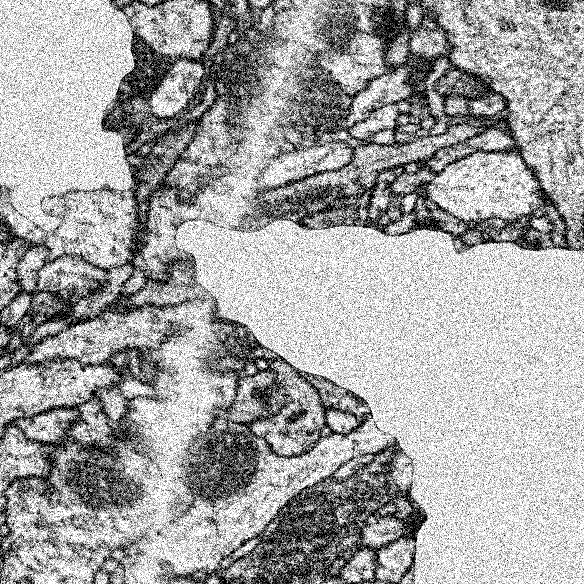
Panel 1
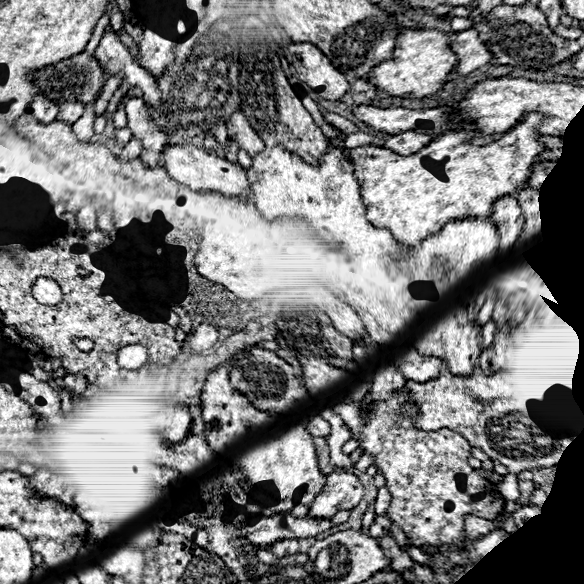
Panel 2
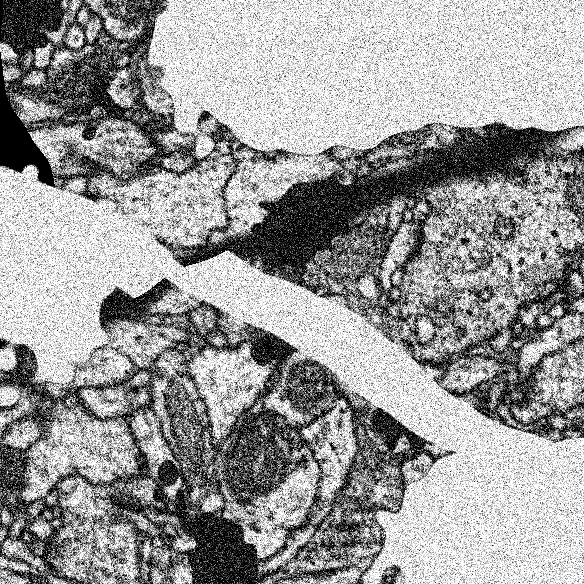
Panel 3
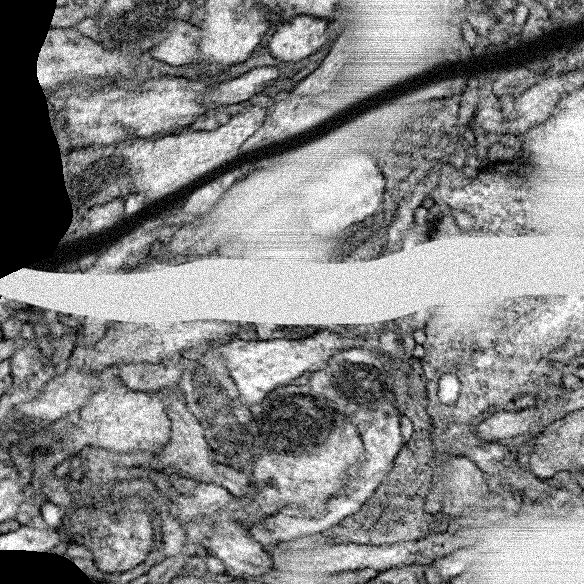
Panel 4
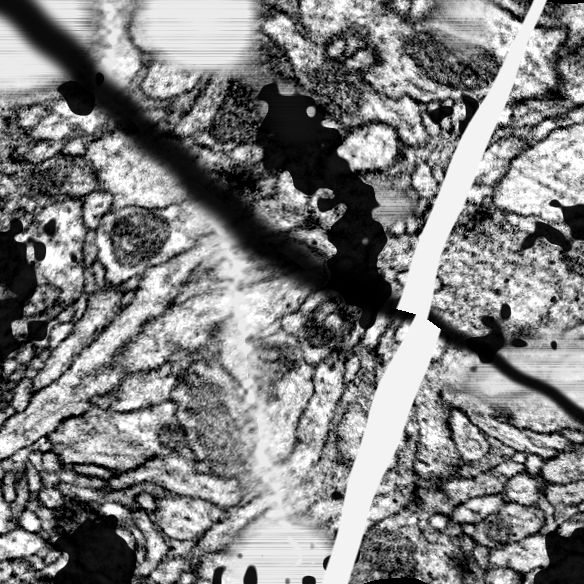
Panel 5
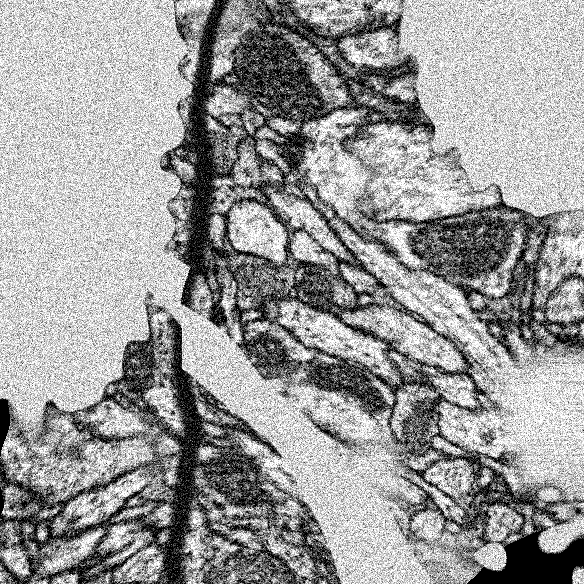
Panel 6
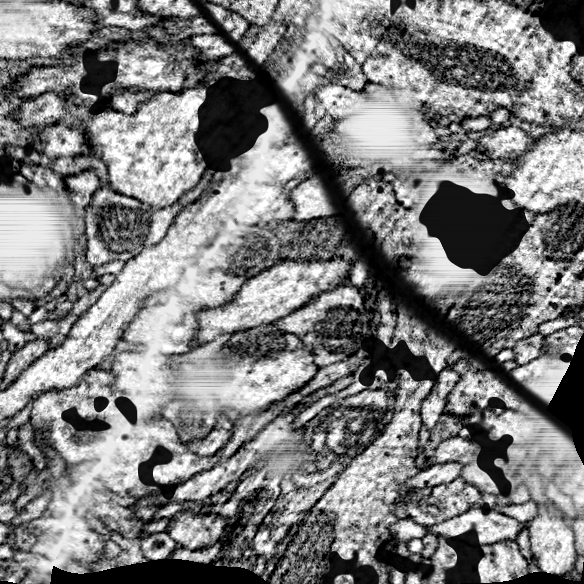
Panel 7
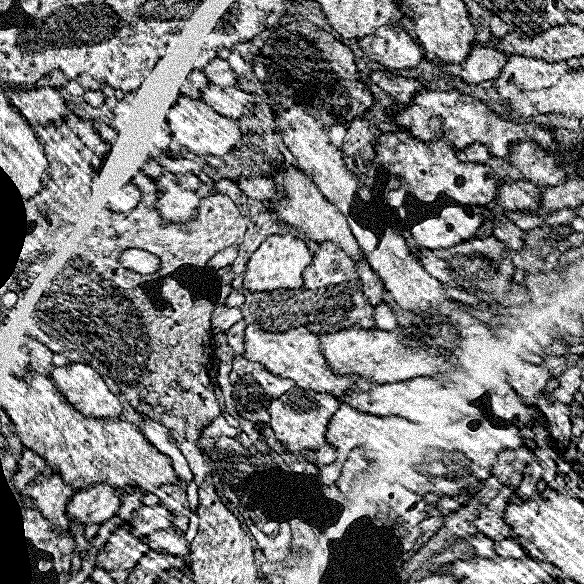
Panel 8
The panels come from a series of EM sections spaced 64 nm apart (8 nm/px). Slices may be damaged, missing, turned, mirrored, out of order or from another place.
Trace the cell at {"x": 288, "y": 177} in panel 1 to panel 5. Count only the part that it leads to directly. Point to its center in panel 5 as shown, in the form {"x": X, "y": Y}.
{"x": 378, "y": 147}

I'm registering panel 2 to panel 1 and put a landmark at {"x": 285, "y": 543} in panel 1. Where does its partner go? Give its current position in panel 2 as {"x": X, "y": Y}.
{"x": 215, "y": 494}

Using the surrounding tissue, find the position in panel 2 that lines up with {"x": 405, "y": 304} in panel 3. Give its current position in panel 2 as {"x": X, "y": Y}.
{"x": 169, "y": 350}

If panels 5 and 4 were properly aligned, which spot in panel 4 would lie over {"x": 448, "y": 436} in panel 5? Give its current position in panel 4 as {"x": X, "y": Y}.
{"x": 456, "y": 483}

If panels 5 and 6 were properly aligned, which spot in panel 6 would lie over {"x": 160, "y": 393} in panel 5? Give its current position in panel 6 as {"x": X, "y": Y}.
{"x": 455, "y": 394}

